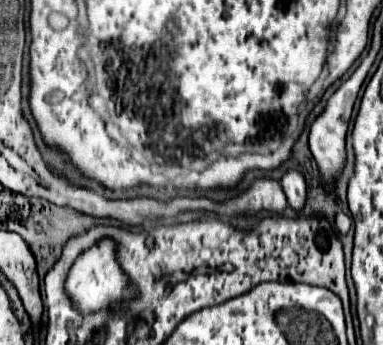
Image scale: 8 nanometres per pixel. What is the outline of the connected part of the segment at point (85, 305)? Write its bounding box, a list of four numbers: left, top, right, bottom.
[66,240,132,312]

